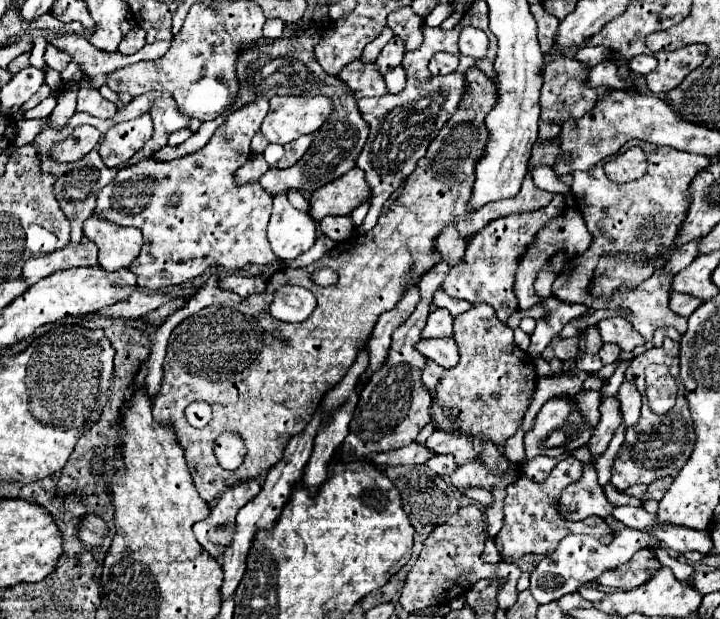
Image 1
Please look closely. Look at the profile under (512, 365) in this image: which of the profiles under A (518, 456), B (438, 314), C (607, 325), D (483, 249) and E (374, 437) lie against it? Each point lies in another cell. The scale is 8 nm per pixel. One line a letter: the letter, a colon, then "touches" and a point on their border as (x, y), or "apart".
A: touches (511, 437)
B: touches (453, 326)
C: apart
D: touches (492, 308)
E: touches (431, 405)

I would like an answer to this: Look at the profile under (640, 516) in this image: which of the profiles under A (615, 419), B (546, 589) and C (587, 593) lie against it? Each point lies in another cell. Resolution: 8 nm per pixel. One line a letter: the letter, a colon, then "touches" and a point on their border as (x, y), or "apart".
A: apart
B: touches (637, 528)
C: apart

